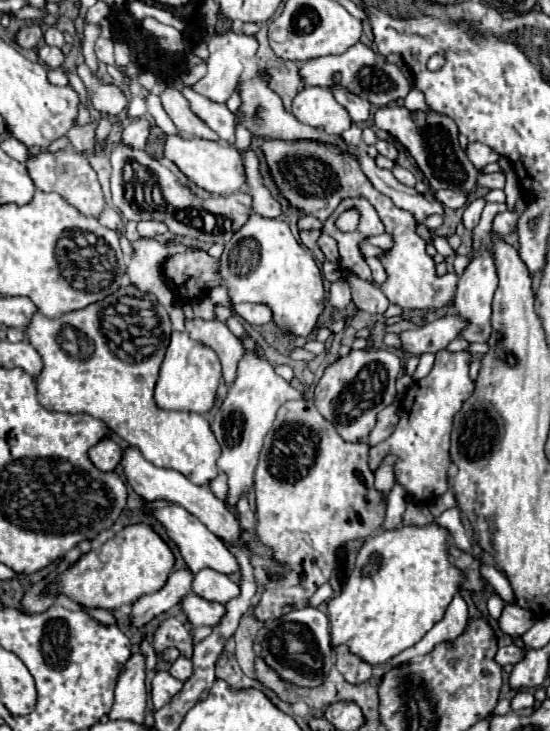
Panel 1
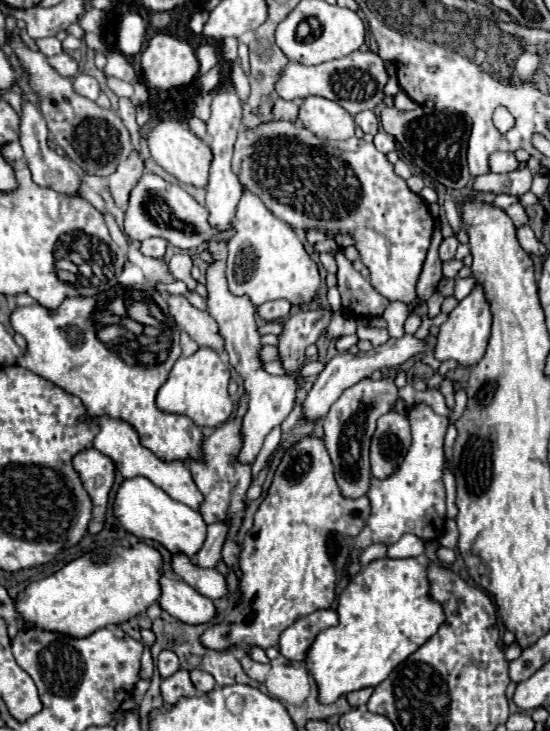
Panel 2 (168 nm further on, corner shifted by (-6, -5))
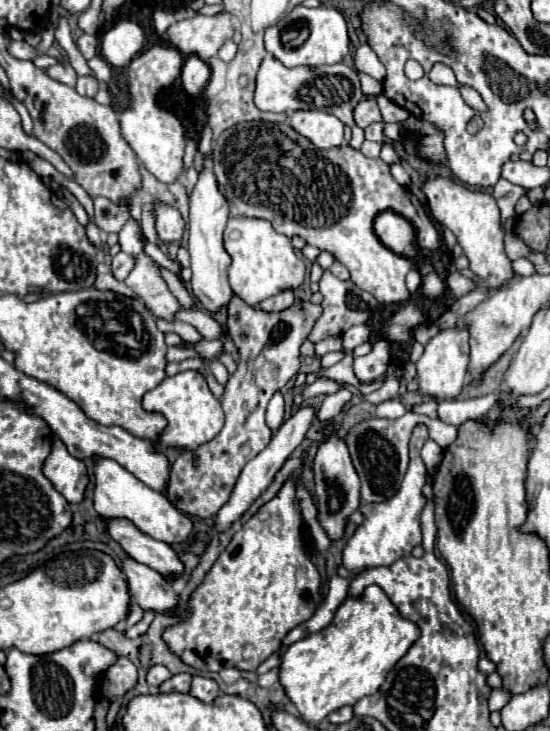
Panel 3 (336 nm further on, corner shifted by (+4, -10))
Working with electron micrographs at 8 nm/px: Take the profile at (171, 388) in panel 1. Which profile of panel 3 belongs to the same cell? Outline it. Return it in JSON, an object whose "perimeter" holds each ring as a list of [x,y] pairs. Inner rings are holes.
{"perimeter":[[[196,370],[180,372],[172,378],[164,378],[154,390],[144,394],[144,410],[160,412],[168,420],[168,426],[160,434],[160,442],[172,448],[196,450],[198,446],[210,442],[224,426],[224,412],[220,400],[214,398],[206,380]]]}

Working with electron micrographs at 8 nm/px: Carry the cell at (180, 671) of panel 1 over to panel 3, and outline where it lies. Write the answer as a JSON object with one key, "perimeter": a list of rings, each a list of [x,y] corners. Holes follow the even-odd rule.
{"perimeter":[[[194,676],[192,678],[192,696],[196,696],[202,702],[212,702],[214,698],[218,698],[220,688],[212,678],[204,678],[204,676]]]}

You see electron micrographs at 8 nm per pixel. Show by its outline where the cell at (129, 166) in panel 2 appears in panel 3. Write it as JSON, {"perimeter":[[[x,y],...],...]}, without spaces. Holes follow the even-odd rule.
{"perimeter":[[[94,198],[94,224],[98,230],[110,234],[118,232],[128,220],[128,210],[108,198]]]}

